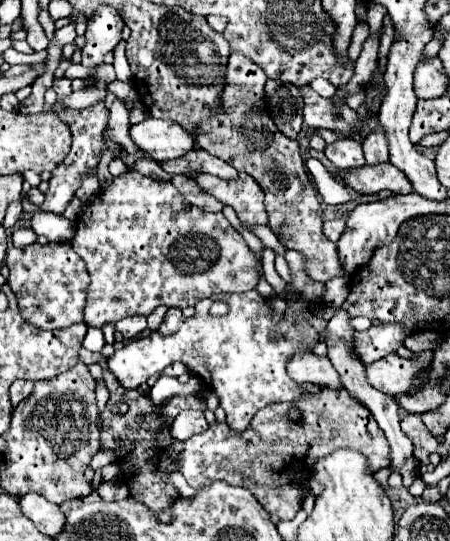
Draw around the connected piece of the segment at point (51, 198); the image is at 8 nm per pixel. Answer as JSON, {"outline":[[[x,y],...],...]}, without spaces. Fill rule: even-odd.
{"outline":[[[103,102],[91,106],[91,108],[83,108],[83,110],[65,110],[59,112],[65,122],[69,122],[71,134],[73,134],[73,144],[71,144],[71,152],[67,154],[65,162],[61,162],[61,166],[57,166],[57,170],[53,170],[53,176],[49,180],[49,190],[45,194],[45,202],[41,204],[41,210],[45,212],[53,212],[53,214],[63,214],[69,200],[75,196],[75,190],[79,188],[79,178],[83,172],[89,172],[93,166],[97,166],[99,156],[105,148],[115,148],[115,142],[105,142],[103,140],[103,130],[107,126],[107,110],[103,106]]]}

